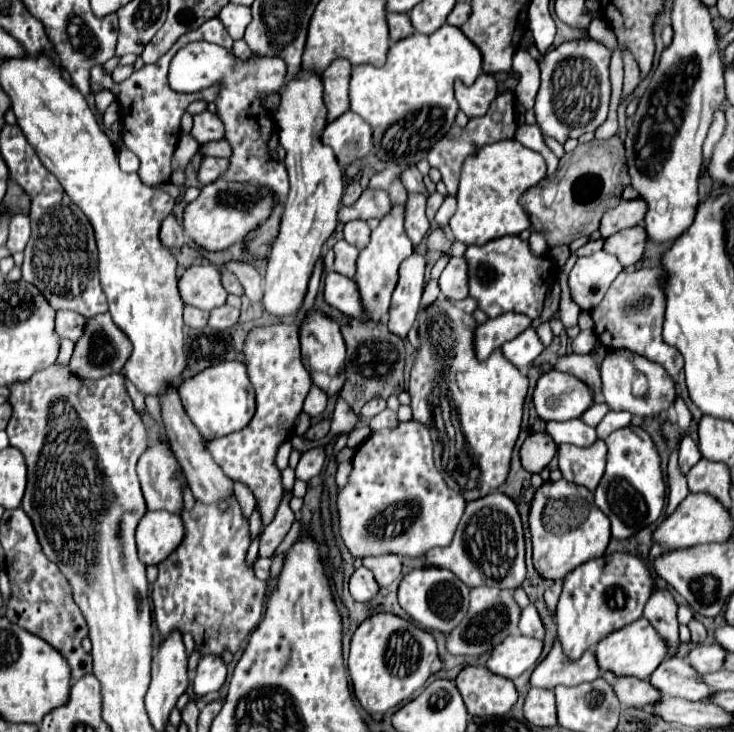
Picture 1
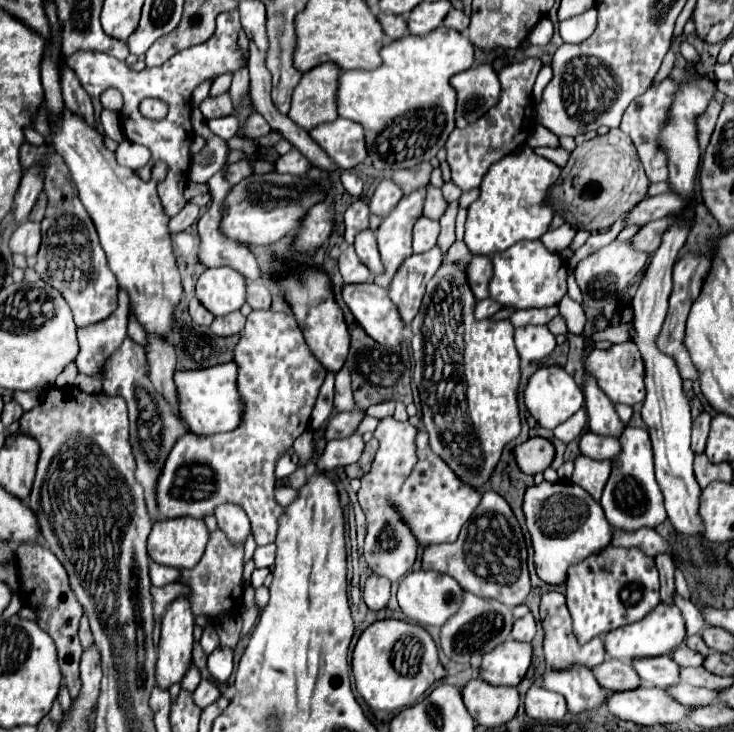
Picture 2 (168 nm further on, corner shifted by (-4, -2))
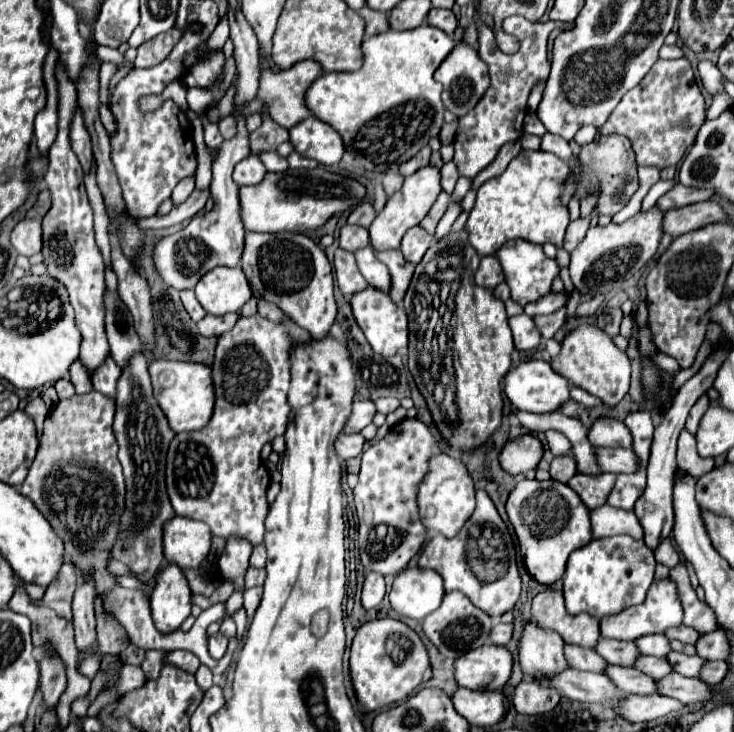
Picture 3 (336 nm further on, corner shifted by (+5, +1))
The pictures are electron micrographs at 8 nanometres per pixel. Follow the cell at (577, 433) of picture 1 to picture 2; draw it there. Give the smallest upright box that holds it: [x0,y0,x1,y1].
[579,432,619,460]

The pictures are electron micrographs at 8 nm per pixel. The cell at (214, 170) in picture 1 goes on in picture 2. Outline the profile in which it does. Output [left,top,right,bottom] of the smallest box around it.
[225,160,251,184]

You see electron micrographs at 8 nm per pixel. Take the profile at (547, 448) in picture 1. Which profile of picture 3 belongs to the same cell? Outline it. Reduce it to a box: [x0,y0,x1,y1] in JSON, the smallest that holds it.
[500,435,542,475]

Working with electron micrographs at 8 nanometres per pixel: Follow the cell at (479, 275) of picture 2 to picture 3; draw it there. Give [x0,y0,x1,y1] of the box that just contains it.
[474,257,504,287]

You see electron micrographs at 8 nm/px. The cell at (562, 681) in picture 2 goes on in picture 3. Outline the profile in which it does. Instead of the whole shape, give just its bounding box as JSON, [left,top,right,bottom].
[518,619,568,679]

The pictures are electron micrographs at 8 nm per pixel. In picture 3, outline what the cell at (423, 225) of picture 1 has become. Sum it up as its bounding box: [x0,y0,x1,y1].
[400,227,432,263]

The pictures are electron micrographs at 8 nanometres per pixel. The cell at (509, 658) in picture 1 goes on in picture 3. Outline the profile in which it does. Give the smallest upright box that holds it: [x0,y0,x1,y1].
[454,645,512,691]

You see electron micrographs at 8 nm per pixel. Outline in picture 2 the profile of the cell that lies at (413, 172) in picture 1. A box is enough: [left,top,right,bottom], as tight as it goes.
[423,184,447,220]

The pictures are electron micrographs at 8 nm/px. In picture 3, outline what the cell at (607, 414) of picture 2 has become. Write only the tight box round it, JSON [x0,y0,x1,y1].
[590,419,632,447]

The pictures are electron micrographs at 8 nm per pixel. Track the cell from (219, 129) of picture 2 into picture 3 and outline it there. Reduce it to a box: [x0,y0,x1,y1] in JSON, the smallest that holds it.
[220,115,236,139]

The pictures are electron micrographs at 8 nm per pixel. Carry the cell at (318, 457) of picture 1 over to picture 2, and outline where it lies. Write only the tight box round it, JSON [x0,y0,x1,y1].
[315,436,365,472]

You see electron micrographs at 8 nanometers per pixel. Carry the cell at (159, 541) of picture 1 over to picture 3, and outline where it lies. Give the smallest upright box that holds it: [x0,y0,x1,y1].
[164,517,212,569]

